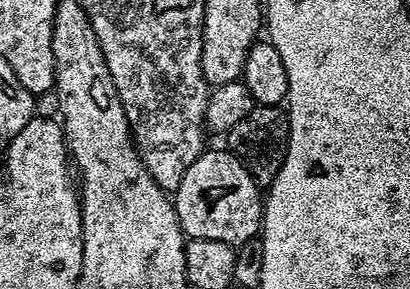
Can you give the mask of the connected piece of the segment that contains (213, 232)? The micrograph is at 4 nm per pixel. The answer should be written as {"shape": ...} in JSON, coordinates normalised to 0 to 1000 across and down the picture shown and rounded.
{"shape":[[[515,516],[454,578],[454,606],[424,661],[434,772],[451,824],[532,827],[532,841],[583,855],[637,803],[639,654],[563,522]]]}

